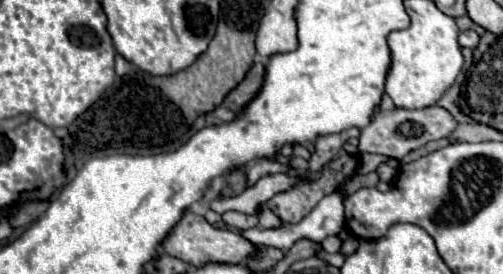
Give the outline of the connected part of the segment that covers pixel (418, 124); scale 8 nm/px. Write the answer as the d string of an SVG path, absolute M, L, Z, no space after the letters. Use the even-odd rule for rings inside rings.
M388 100L384 104L380 104L380 114L376 114L372 118L372 122L362 128L360 134L360 142L358 142L358 150L360 154L382 154L386 158L396 158L400 160L404 154L408 154L414 148L424 146L430 140L438 140L438 138L446 138L452 130L456 128L456 122L452 120L452 116L444 110L444 108L422 108L422 110L394 110L394 104Z

